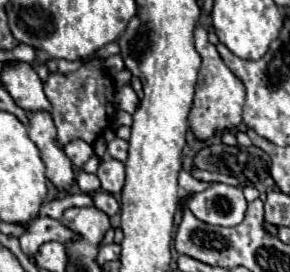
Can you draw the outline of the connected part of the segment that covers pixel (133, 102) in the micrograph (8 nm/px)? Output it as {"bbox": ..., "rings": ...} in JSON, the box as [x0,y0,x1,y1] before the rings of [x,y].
{"bbox":[117,85,137,113],"rings":[[[123,85],[117,89],[117,109],[133,113],[137,109],[137,95],[131,85]]]}

